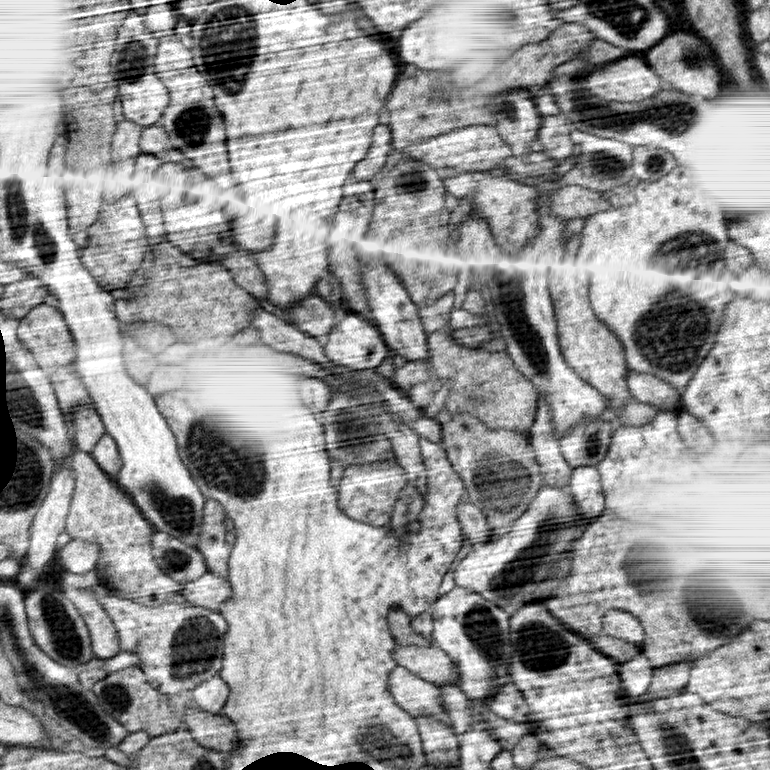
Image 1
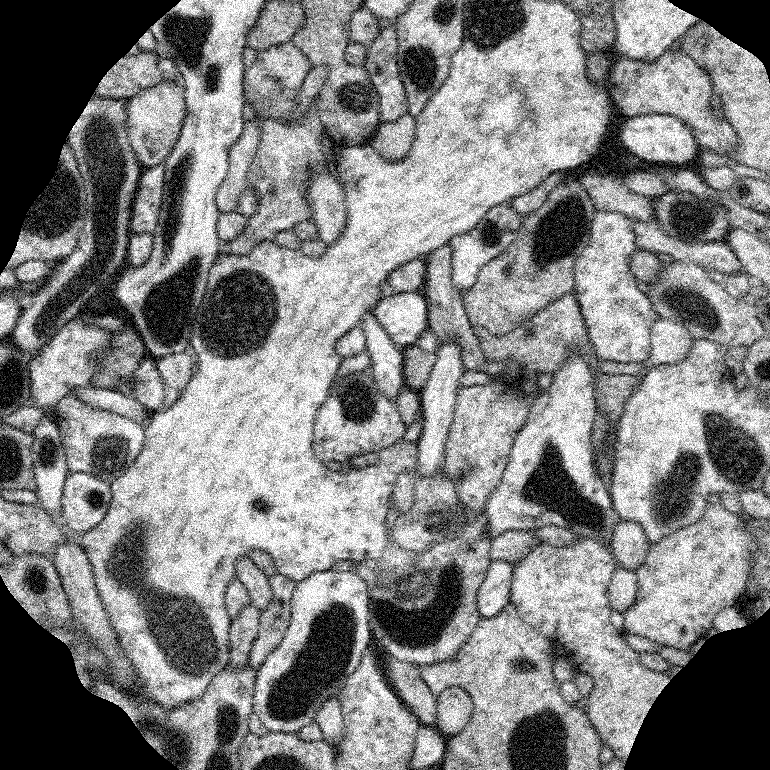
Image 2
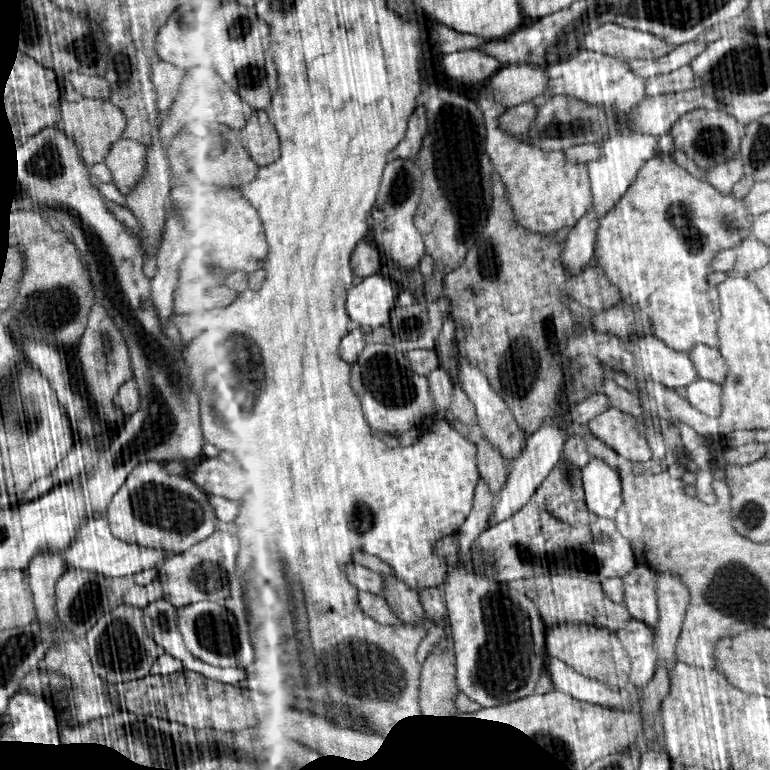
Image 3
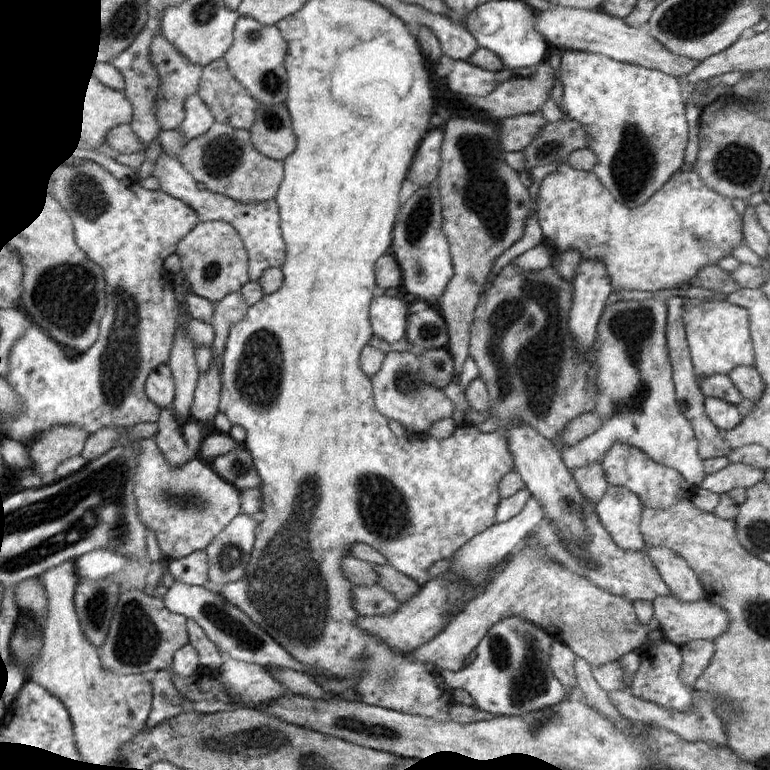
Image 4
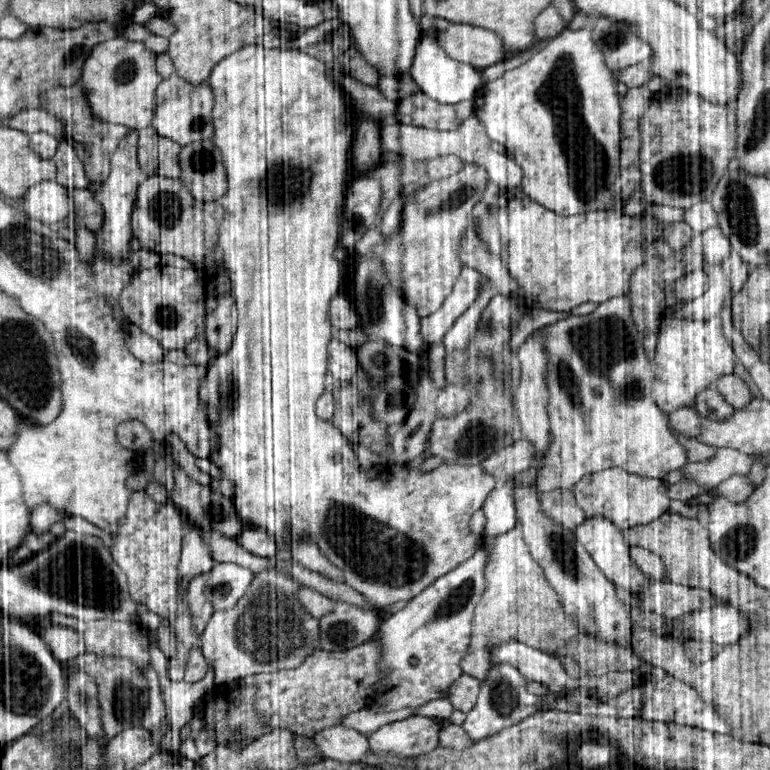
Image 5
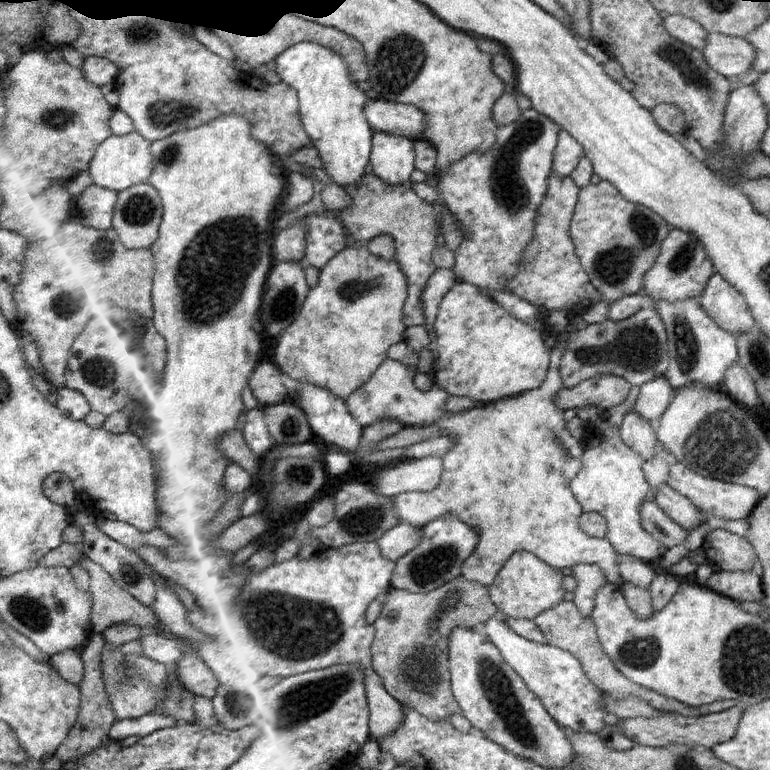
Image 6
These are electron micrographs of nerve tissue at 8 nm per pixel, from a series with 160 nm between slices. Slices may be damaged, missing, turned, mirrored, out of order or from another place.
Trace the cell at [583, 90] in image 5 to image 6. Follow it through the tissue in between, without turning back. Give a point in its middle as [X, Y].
[496, 196]

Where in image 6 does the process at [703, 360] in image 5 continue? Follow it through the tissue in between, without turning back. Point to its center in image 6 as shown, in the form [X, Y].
[611, 482]

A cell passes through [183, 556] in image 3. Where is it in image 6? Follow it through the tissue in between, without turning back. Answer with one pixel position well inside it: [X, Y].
[157, 648]

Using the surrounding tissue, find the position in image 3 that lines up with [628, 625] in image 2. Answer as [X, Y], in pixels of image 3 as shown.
[738, 421]

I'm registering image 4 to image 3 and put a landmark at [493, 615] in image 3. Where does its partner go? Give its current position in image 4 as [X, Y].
[513, 623]

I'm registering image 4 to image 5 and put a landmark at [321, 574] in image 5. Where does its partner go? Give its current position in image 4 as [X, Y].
[338, 536]

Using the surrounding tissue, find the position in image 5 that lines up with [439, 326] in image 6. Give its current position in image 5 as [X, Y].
[504, 248]

